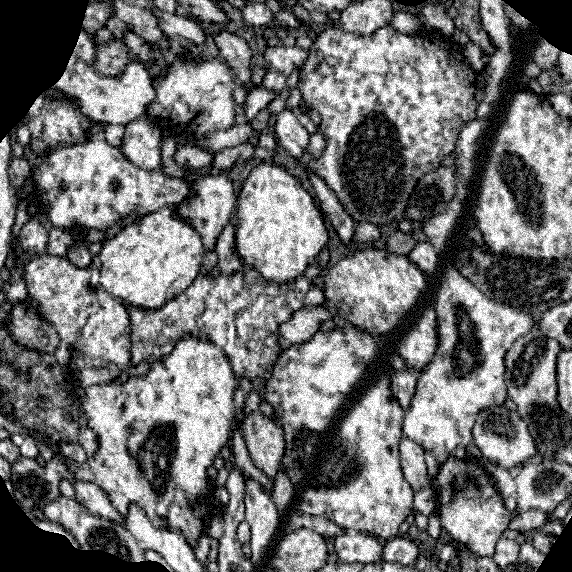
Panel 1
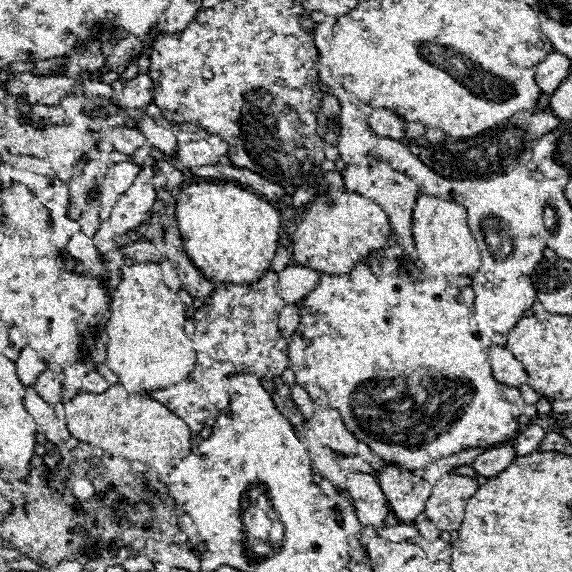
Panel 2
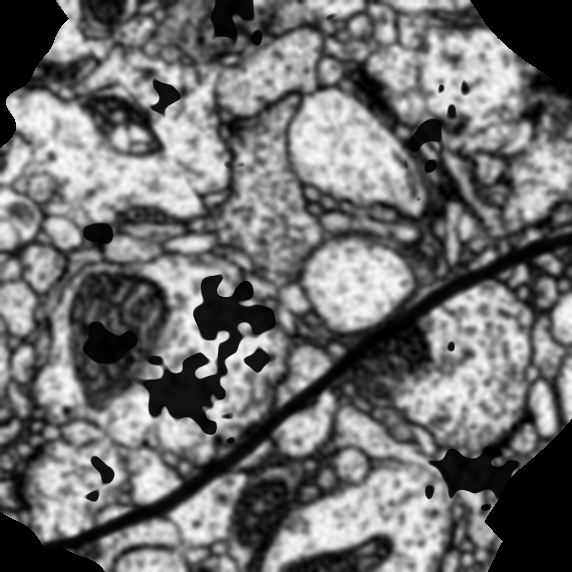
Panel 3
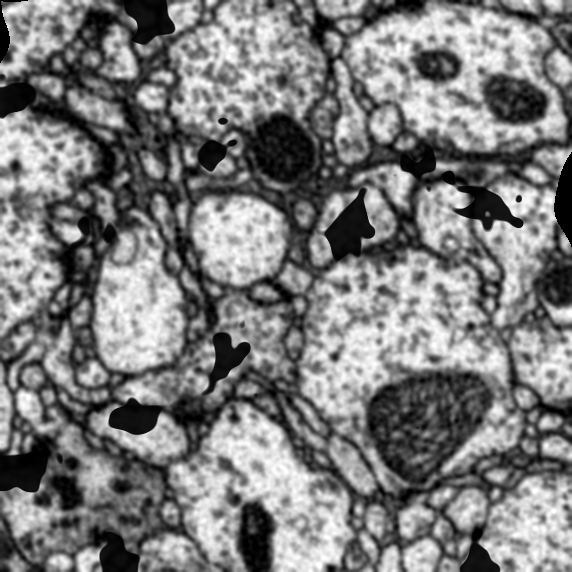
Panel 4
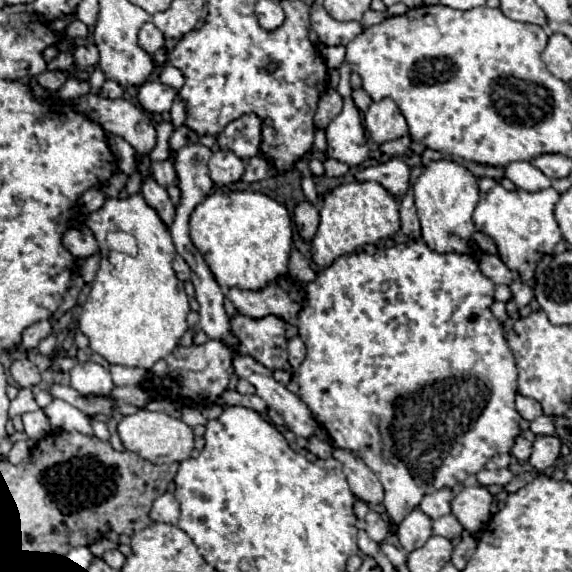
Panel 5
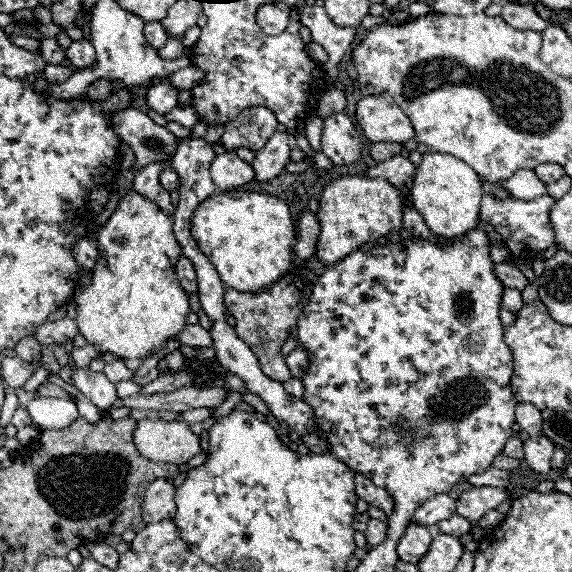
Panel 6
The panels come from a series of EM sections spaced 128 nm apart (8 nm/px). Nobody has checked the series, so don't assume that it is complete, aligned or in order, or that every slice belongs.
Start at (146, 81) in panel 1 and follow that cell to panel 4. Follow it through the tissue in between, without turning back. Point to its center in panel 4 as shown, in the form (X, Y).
(85, 200)

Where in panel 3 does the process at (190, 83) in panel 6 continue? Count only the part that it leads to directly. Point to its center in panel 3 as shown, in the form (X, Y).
(520, 276)

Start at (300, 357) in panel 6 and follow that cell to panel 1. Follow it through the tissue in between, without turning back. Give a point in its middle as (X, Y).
(305, 322)

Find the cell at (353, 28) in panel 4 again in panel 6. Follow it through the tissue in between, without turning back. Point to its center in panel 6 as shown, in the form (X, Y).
(336, 40)

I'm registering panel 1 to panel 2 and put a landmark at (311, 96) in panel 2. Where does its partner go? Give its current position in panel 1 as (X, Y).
(430, 159)

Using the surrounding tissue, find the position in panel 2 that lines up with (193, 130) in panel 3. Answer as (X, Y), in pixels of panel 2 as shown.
(228, 457)

